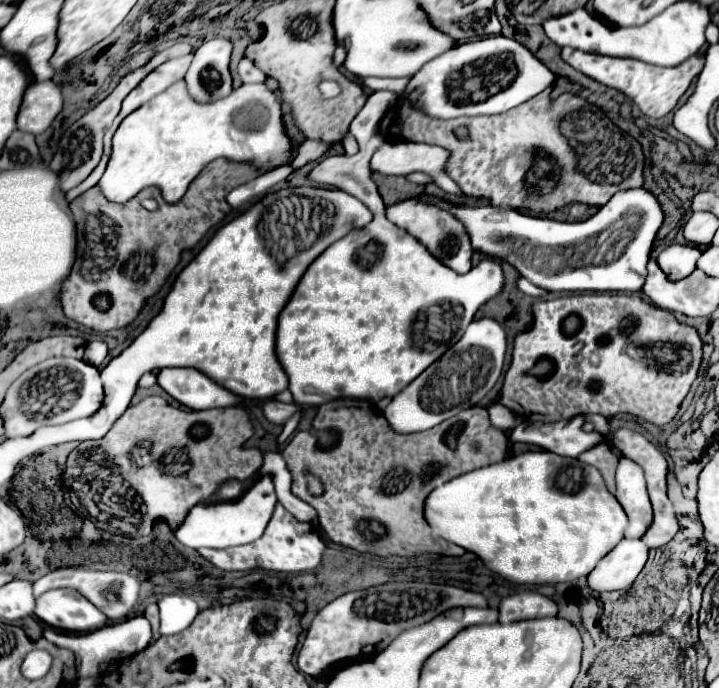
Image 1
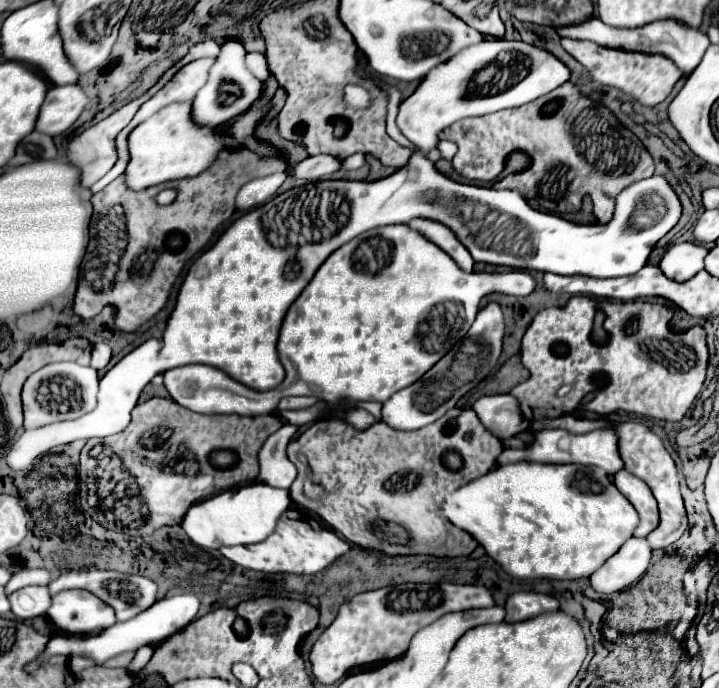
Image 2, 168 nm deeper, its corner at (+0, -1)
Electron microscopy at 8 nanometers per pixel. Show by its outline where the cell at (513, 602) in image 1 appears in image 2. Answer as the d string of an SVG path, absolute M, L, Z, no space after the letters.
M515 592L507 598L505 610L507 610L505 622L523 622L543 612L559 610L559 600L537 592Z

